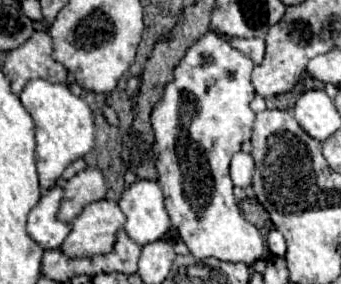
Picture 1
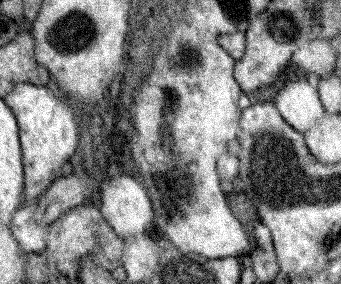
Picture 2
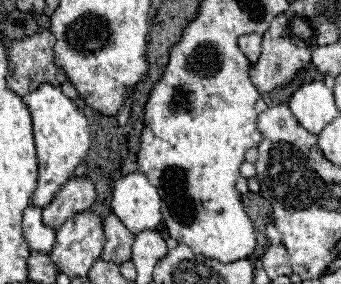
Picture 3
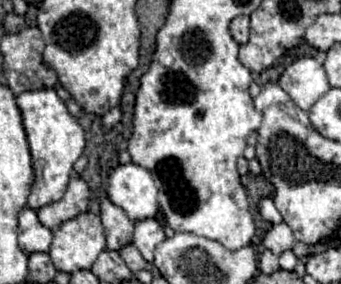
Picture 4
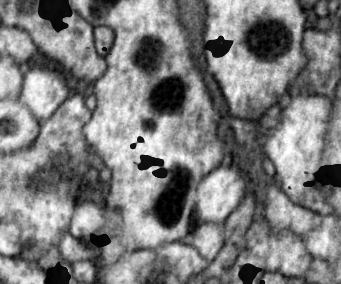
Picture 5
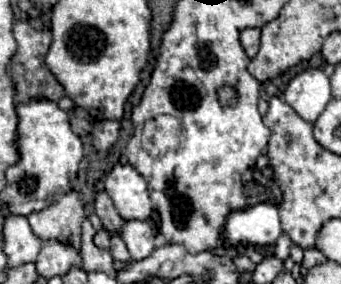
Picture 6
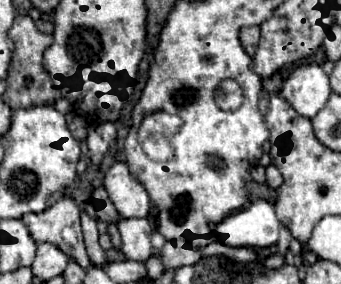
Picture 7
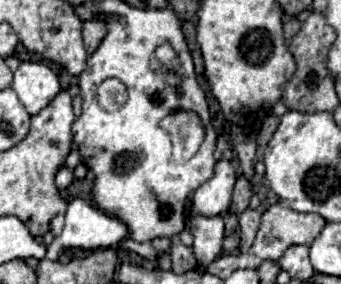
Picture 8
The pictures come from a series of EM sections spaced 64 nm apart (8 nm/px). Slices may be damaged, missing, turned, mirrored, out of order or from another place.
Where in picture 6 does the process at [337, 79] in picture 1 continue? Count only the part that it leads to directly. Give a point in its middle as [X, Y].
[340, 45]

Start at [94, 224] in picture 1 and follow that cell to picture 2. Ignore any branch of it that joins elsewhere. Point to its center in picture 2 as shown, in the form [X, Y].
[74, 234]

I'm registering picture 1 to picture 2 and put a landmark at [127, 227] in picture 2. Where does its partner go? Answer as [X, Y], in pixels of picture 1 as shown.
[140, 228]

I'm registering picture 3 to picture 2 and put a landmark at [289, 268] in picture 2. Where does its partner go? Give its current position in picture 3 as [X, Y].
[301, 273]

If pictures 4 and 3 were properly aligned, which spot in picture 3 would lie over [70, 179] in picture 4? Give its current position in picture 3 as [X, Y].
[71, 183]

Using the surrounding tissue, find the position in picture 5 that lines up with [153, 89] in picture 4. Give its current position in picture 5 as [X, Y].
[193, 97]

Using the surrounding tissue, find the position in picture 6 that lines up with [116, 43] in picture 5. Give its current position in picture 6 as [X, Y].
[238, 47]

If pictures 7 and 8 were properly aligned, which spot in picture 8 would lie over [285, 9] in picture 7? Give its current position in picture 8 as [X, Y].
[55, 9]

